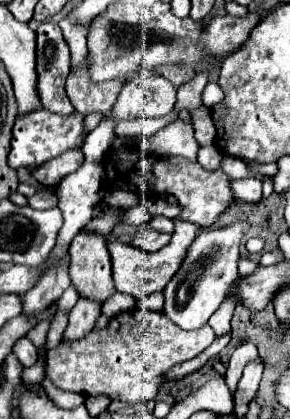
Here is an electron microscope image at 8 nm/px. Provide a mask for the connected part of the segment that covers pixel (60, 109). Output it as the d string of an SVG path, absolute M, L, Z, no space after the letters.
M42 21L36 29L36 69L38 69L38 93L42 97L42 105L58 115L68 117L70 113L74 113L74 107L64 91L64 83L66 77L70 73L70 51L68 51L68 43L64 41L62 29L58 27L56 21Z

